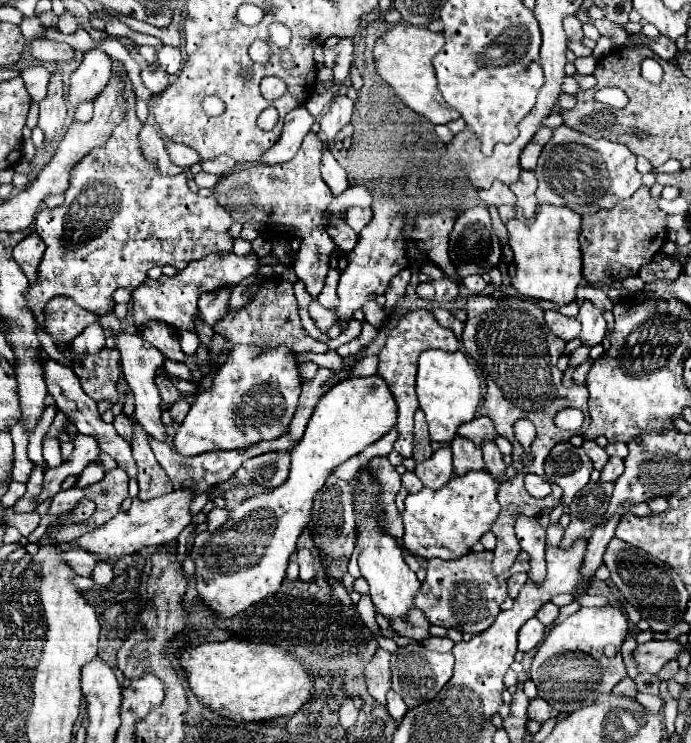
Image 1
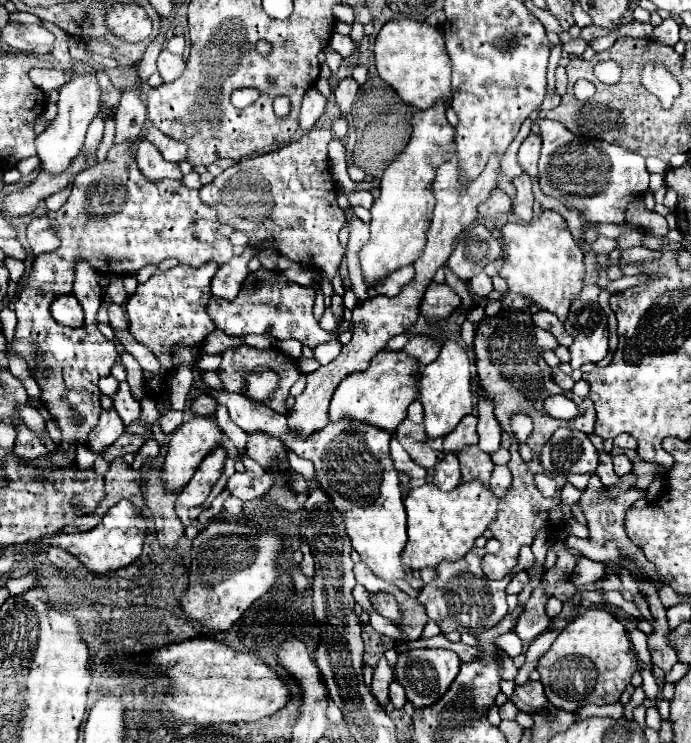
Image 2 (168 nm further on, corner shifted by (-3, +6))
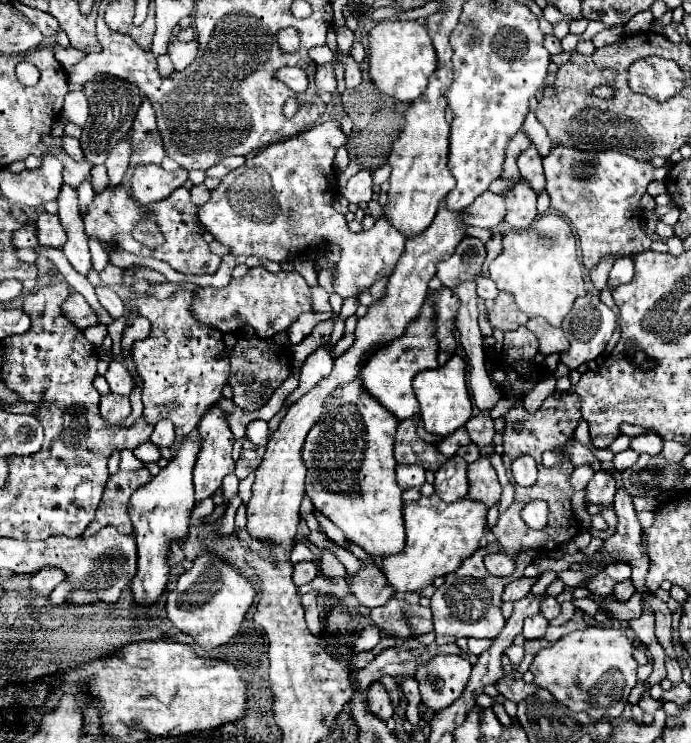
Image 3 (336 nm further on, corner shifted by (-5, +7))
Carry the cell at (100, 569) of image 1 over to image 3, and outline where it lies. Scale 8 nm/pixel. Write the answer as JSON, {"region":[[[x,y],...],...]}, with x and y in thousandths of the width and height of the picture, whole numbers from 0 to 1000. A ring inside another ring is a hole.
{"region":[[[90,782],[90,785],[69,801],[69,806],[72,806],[75,814],[81,814],[81,812],[93,812],[93,806],[96,806],[96,801],[98,801],[101,795],[104,795],[104,793]]]}

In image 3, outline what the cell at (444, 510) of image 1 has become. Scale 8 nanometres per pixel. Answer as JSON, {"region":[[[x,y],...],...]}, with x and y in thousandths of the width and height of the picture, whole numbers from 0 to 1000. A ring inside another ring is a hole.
{"region":[[[634,666],[611,669],[599,677],[585,677],[582,696],[588,709],[585,739],[576,747],[553,752],[553,771],[564,790],[573,798],[611,795],[631,777],[643,777],[651,769],[660,769],[671,752],[677,752],[692,736],[703,715],[703,690],[706,682],[686,677],[680,672],[666,672],[657,677],[643,677]]]}

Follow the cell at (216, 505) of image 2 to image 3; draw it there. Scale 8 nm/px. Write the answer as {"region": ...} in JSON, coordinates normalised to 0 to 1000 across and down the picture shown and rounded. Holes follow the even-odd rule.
{"region":[[[333,637],[327,645],[324,645],[324,650],[321,650],[321,666],[324,669],[330,669],[330,672],[339,672],[342,666],[344,666],[344,642],[339,639],[339,637]]]}

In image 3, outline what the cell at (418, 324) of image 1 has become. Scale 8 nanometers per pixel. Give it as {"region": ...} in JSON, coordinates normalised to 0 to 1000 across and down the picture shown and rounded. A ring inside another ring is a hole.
{"region":[[[576,626],[573,647],[579,658],[590,658],[590,655],[608,658],[614,653],[614,631],[608,626]]]}

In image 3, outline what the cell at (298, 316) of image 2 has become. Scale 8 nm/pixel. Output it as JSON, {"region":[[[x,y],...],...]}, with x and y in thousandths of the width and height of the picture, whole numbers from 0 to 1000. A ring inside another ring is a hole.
{"region":[[[365,359],[350,376],[336,376],[336,381],[324,389],[289,386],[281,397],[275,419],[284,432],[310,440],[321,448],[339,448],[350,432],[359,432],[370,443],[373,454],[391,456],[402,445],[414,445],[431,429],[434,421],[449,419],[449,386],[428,365],[391,367]]]}

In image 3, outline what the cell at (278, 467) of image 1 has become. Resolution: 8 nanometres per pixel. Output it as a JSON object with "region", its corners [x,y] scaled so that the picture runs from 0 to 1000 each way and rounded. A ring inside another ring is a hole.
{"region":[[[365,567],[356,577],[356,591],[362,591],[373,602],[382,602],[388,596],[388,569],[385,567]]]}

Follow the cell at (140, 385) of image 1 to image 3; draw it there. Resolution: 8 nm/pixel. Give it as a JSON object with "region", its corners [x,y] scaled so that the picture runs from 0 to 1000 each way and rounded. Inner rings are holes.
{"region":[[[145,384],[139,386],[139,400],[145,405],[145,410],[162,424],[162,427],[174,427],[179,421],[179,410],[177,410],[177,402],[165,394],[162,386],[153,386],[153,384]]]}

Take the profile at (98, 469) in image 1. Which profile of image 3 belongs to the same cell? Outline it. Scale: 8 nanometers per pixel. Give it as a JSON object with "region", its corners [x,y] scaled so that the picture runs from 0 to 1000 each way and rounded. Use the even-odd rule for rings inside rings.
{"region":[[[217,594],[208,596],[203,604],[194,604],[194,612],[197,612],[203,620],[208,620],[208,623],[226,623],[226,620],[234,615],[232,607],[229,607],[229,602],[223,602]]]}

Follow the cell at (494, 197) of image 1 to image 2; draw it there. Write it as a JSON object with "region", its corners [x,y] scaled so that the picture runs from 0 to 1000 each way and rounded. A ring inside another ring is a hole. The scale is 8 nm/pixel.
{"region":[[[715,253],[712,261],[709,261],[709,266],[695,275],[692,285],[695,285],[695,293],[718,293],[724,288],[738,285],[738,277],[741,277],[738,264],[729,256]]]}

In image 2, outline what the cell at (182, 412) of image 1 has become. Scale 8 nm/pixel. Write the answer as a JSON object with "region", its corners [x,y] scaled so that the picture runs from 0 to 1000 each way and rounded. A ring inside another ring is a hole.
{"region":[[[243,555],[243,557],[237,557],[234,560],[234,565],[232,565],[232,573],[234,573],[234,581],[237,584],[246,584],[246,581],[252,581],[260,571],[263,571],[263,560],[266,560],[266,555]]]}

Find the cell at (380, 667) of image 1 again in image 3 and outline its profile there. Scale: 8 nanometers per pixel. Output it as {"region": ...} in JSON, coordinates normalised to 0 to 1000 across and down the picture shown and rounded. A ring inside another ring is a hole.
{"region":[[[538,919],[533,925],[530,933],[530,943],[533,943],[533,957],[544,965],[550,965],[553,970],[562,970],[570,962],[570,954],[564,952],[564,941],[559,935],[559,927],[550,919]]]}

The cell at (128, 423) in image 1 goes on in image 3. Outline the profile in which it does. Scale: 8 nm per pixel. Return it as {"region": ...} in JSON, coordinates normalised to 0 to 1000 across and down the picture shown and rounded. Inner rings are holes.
{"region":[[[162,483],[162,486],[159,486],[159,494],[156,494],[156,499],[153,499],[151,507],[153,507],[153,513],[156,513],[162,529],[171,529],[171,532],[188,532],[194,515],[191,515],[188,502],[182,499],[182,494],[179,494],[174,486]]]}

